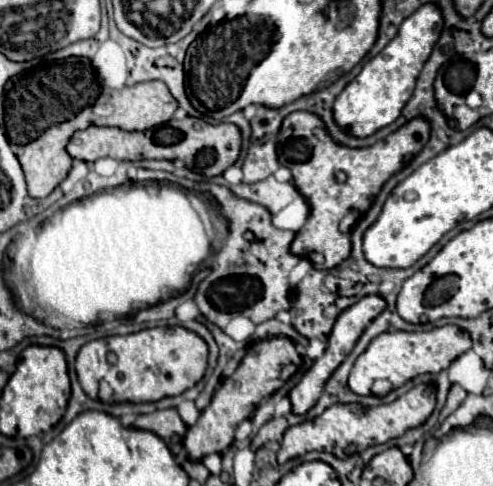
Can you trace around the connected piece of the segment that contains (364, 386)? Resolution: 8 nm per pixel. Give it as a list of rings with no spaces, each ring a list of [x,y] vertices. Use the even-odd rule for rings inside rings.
[[[444,325],[426,333],[406,333],[406,331],[380,333],[370,341],[366,351],[356,359],[348,377],[348,387],[356,395],[370,395],[370,387],[376,379],[388,379],[394,387],[402,387],[406,381],[418,375],[440,373],[470,347],[472,347],[470,335],[458,329],[456,325]]]

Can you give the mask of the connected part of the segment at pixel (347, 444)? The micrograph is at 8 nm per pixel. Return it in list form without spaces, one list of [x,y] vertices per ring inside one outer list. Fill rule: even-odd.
[[[416,385],[408,393],[398,397],[396,401],[392,401],[388,405],[368,407],[368,409],[360,407],[358,403],[350,403],[350,405],[336,403],[336,405],[328,407],[320,417],[286,429],[282,443],[280,443],[280,451],[278,451],[278,463],[284,465],[288,459],[300,457],[310,451],[326,451],[340,459],[342,453],[350,455],[356,451],[364,451],[370,445],[382,445],[390,439],[404,435],[408,429],[420,427],[434,411],[434,405],[436,405],[436,387],[434,385]]]

